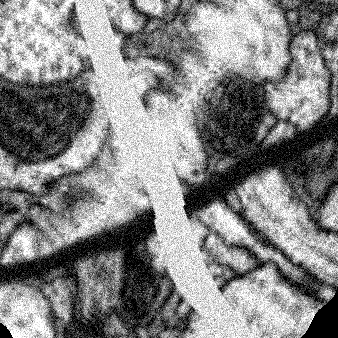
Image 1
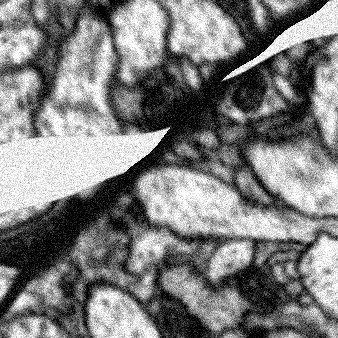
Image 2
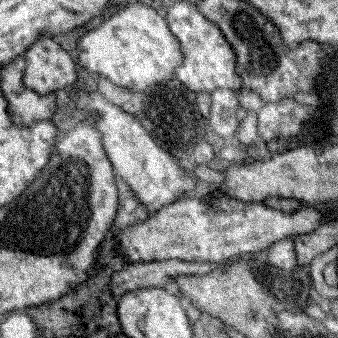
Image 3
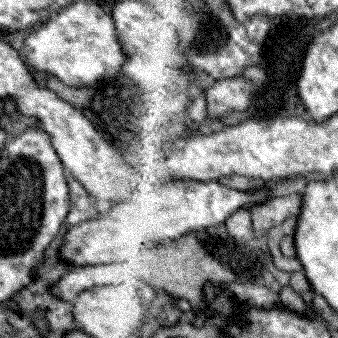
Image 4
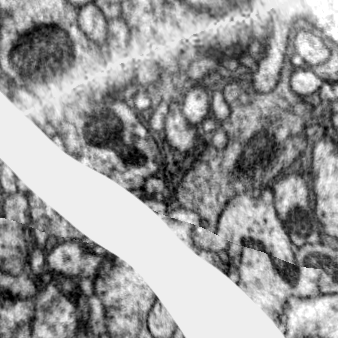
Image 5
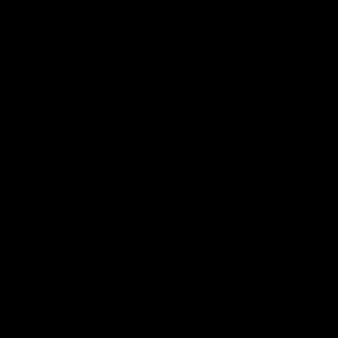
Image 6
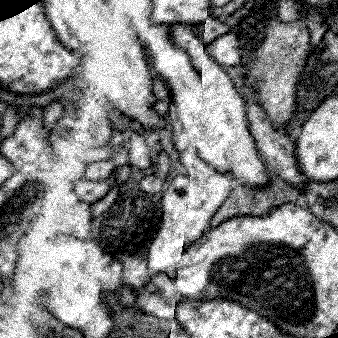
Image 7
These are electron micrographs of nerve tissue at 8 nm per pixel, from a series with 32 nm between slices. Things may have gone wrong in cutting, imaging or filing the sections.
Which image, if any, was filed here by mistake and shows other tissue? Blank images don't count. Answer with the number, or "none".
5

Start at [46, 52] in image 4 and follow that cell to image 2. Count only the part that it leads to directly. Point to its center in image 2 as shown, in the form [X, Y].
[137, 26]

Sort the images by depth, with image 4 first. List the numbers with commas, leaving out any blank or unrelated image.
4, 3, 1, 7, 2

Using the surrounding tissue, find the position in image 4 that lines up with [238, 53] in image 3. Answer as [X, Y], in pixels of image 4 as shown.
[184, 29]

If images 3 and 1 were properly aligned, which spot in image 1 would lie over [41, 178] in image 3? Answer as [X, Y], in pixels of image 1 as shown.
[53, 87]

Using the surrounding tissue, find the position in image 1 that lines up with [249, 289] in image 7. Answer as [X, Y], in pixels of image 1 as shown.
[50, 107]

